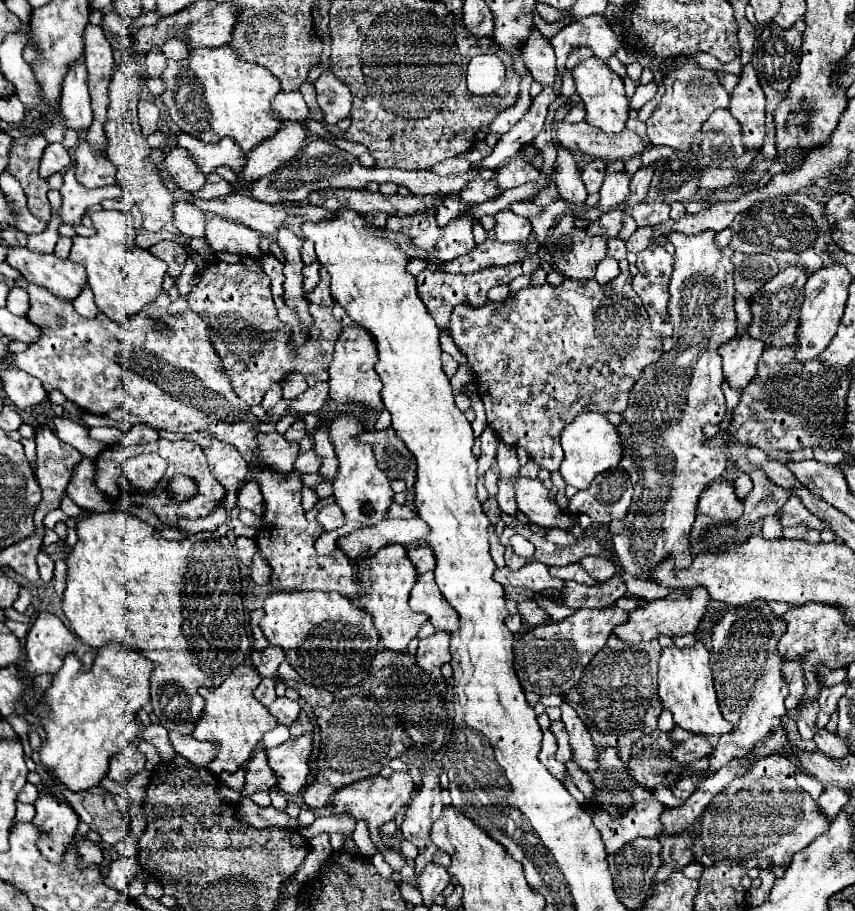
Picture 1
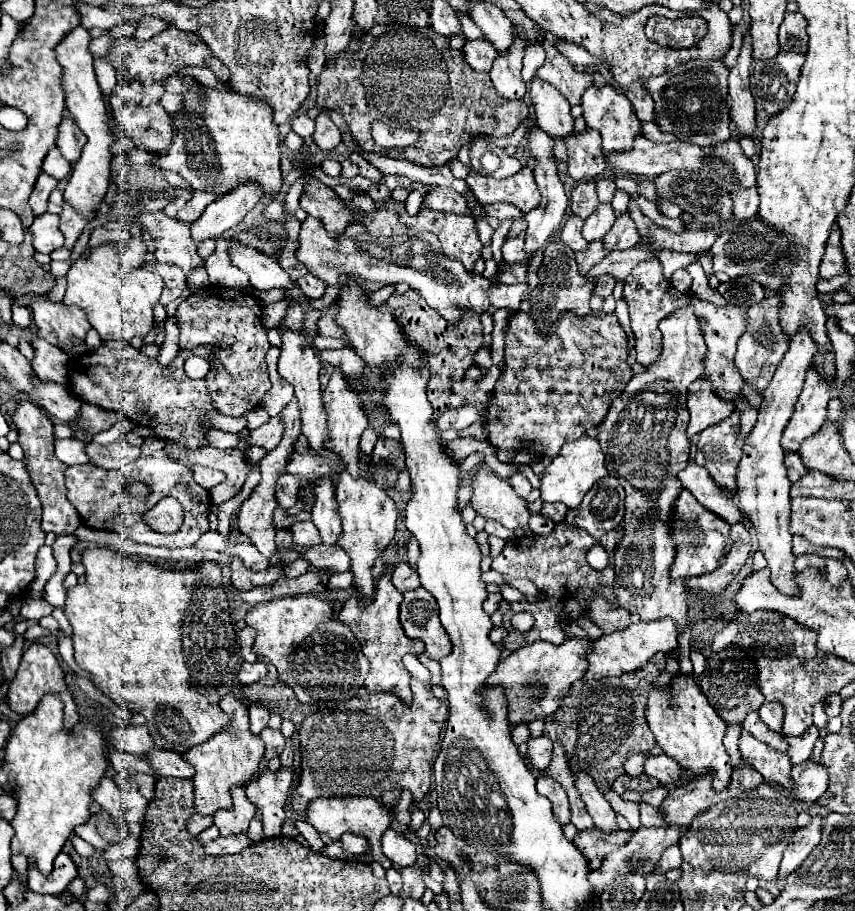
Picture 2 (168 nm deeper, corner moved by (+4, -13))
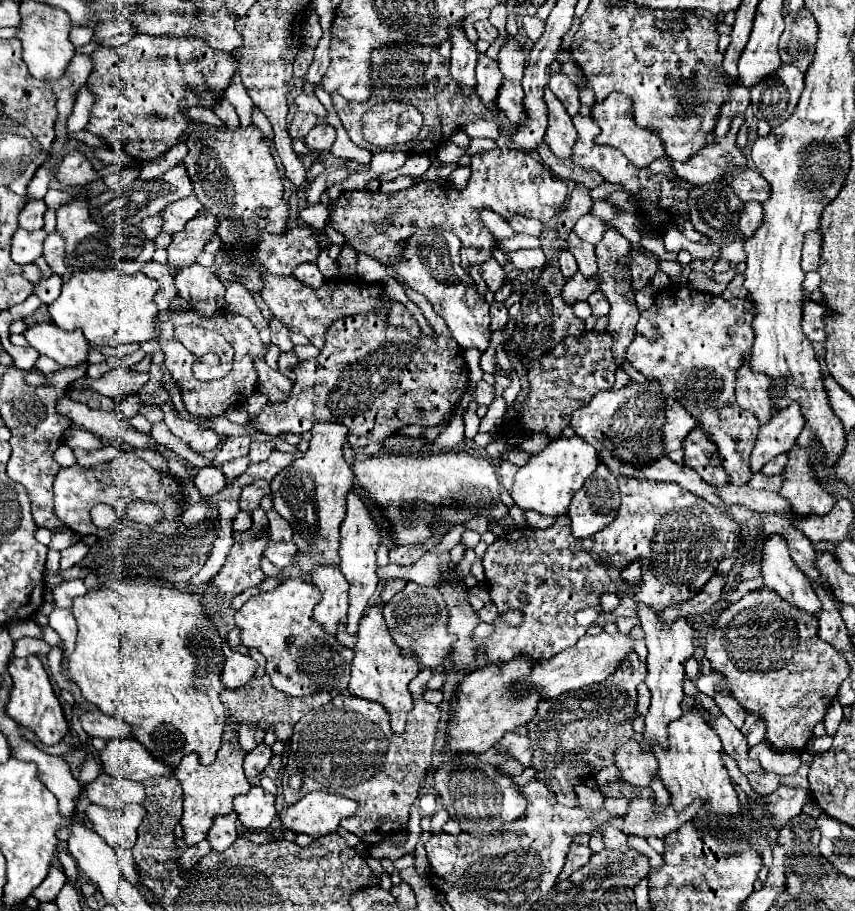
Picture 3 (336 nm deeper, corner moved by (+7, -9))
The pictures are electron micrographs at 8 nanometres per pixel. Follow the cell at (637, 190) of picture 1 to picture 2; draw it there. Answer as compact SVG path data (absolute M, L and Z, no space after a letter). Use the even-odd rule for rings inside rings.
M627 212L615 220L613 228L603 238L603 244L605 244L607 252L627 250L627 248L635 248L639 244L639 234L637 234L635 222L631 222Z

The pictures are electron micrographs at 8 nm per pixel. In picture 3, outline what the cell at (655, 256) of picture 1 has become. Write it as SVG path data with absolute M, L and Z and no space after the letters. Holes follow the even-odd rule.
M662 290L662 292L658 292L654 306L650 306L648 310L644 310L640 314L640 320L638 320L636 332L634 332L634 340L630 342L628 352L626 352L628 362L642 376L658 378L664 394L680 400L680 404L684 404L684 408L688 408L688 412L692 412L692 416L700 420L700 426L716 442L720 462L724 464L726 472L732 478L732 484L736 484L736 486L748 484L748 480L752 478L750 454L752 454L752 446L754 446L754 442L758 438L758 430L760 430L760 422L756 420L756 416L752 416L752 412L740 408L736 404L736 396L734 396L736 370L740 368L744 354L752 348L752 320L754 320L754 316L756 316L756 308L752 306L752 300L748 300L748 298L744 298L744 306L742 306L740 300L728 302L720 296L696 290L696 306L694 306L690 302L688 290L684 290L684 298L682 296L676 298L676 292L672 292L672 296L670 296L670 290Z

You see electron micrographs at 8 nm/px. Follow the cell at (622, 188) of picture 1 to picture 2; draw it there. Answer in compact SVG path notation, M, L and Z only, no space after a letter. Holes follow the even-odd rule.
M601 204L583 224L583 238L587 238L589 242L595 242L595 240L603 240L603 236L611 230L615 222L615 214L613 214L613 208L611 204Z

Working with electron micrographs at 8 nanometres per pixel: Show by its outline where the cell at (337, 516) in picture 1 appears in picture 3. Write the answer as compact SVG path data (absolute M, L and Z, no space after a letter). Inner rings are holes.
M274 508L266 512L268 516L268 526L270 526L270 536L274 542L290 542L292 540L292 526L288 520L284 520Z

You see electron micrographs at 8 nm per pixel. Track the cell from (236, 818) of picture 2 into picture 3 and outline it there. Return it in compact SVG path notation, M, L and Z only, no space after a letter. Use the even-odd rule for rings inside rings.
M236 812L228 814L228 816L218 816L214 818L214 824L212 828L208 830L208 840L212 844L212 848L216 852L222 852L226 848L230 848L234 844L234 840L238 838L238 818L236 818Z

